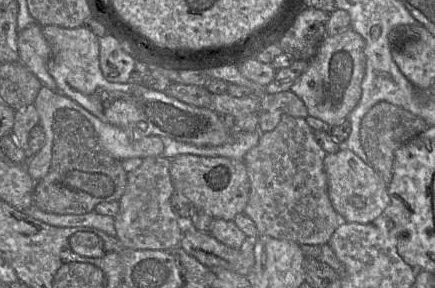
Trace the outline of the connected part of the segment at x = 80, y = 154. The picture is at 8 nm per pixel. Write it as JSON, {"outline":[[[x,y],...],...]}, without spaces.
{"outline":[[[42,85],[33,103],[38,104],[41,127],[46,145],[52,150],[51,164],[44,178],[35,183],[33,204],[46,213],[58,215],[81,215],[92,212],[97,204],[119,201],[127,185],[127,172],[119,159],[112,157],[100,144],[94,127],[114,137],[127,137],[121,128],[105,123],[87,111],[77,102],[59,91],[52,91]]]}

